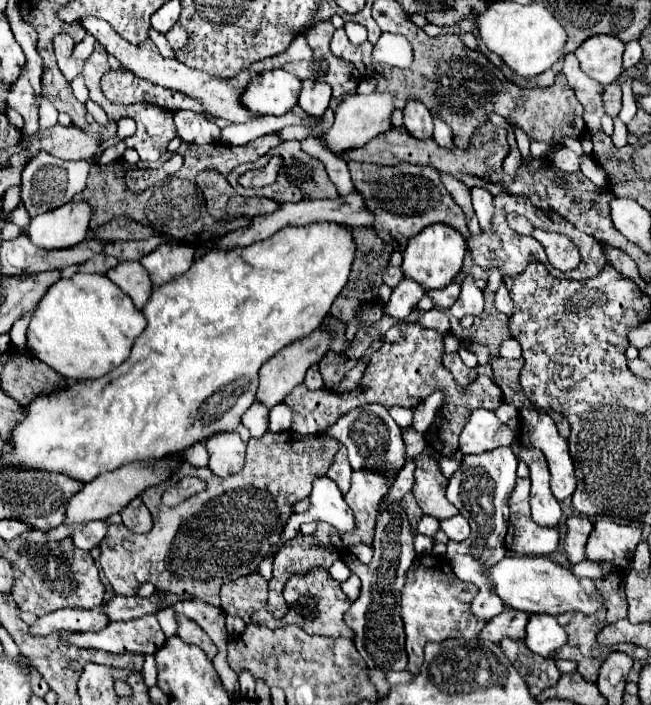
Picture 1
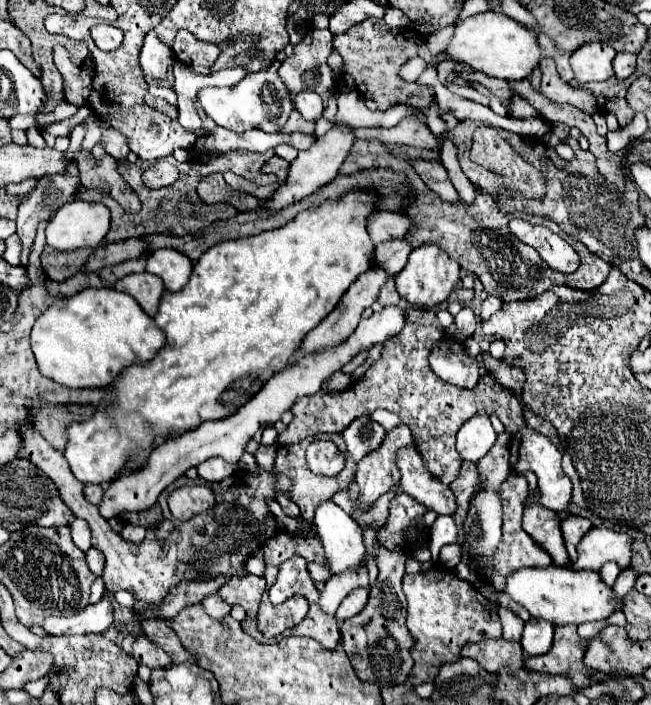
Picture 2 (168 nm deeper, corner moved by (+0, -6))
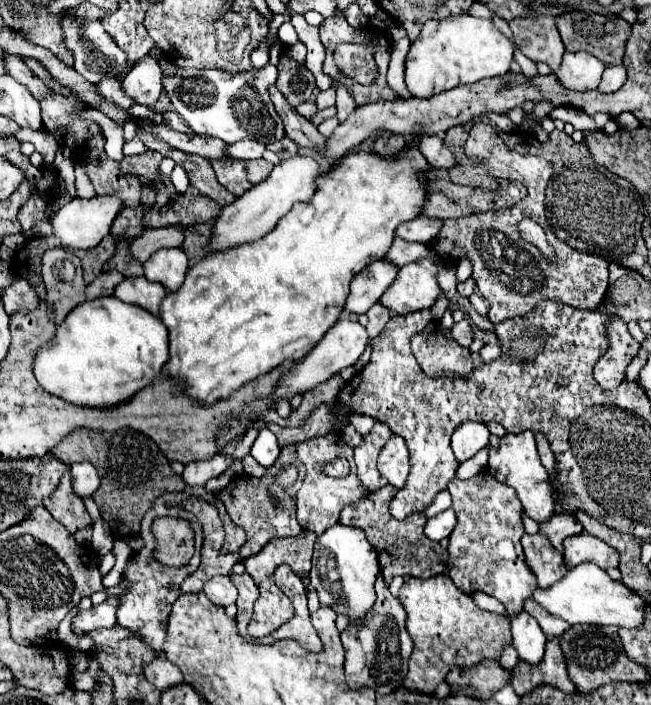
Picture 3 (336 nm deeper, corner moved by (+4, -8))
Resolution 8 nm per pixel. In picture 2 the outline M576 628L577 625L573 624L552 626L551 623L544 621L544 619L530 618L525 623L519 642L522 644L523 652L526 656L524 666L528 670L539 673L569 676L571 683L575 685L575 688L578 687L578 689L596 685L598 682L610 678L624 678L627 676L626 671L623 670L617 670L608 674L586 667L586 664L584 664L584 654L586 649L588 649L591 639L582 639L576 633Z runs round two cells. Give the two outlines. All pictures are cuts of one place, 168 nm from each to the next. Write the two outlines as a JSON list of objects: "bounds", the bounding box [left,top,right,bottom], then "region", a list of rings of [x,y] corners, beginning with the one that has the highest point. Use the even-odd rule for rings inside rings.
[{"bounds":[521,618,555,656],"region":[[[530,618],[526,621],[521,635],[525,656],[544,656],[552,649],[554,641],[555,626],[544,619]]]},{"bounds":[524,624,627,689],"region":[[[573,624],[555,626],[552,649],[544,654],[544,656],[527,656],[525,658],[524,666],[528,670],[537,671],[539,673],[569,676],[571,683],[575,685],[575,688],[578,687],[578,689],[584,689],[585,687],[590,687],[590,685],[596,685],[598,682],[610,678],[624,678],[627,676],[626,671],[623,670],[617,670],[608,674],[586,667],[586,664],[584,664],[584,654],[586,649],[588,649],[588,644],[591,639],[582,639],[582,637],[576,633],[576,628],[577,625]]]}]

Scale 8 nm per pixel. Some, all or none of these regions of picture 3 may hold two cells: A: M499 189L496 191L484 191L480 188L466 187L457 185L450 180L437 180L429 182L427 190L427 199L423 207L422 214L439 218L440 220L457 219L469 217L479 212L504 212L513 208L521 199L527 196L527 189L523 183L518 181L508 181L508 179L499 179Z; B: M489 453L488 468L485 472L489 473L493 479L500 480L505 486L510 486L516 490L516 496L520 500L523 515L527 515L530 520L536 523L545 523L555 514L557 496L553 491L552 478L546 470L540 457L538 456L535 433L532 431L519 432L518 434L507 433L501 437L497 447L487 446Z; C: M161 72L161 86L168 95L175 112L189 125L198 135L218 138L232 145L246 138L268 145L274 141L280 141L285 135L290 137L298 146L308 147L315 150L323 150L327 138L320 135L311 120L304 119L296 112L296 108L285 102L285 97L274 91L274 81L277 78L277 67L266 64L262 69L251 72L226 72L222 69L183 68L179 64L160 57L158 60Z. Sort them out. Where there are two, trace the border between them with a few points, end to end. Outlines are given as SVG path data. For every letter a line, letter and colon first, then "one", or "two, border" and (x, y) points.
A: one
B: one
C: two, border (273, 85), (267, 90), (272, 106), (283, 125), (285, 134)

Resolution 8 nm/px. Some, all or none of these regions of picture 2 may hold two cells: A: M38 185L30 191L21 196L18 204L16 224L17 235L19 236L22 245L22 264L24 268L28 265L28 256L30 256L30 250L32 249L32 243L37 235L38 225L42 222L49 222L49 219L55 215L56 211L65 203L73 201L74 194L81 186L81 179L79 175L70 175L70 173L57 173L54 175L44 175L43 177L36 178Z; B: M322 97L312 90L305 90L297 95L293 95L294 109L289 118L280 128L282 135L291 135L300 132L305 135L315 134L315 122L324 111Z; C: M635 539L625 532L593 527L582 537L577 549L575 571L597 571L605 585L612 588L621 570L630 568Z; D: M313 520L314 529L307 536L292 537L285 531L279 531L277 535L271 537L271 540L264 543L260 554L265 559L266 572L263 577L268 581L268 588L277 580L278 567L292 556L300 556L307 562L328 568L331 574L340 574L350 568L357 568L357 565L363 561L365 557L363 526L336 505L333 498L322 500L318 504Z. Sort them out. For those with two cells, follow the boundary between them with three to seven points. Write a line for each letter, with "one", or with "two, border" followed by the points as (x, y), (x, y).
A: one
B: two, border (295, 107), (295, 110), (305, 120), (314, 122)
C: two, border (621, 569), (614, 562), (608, 561), (596, 570)
D: two, border (314, 529), (314, 532), (321, 540), (328, 568)

